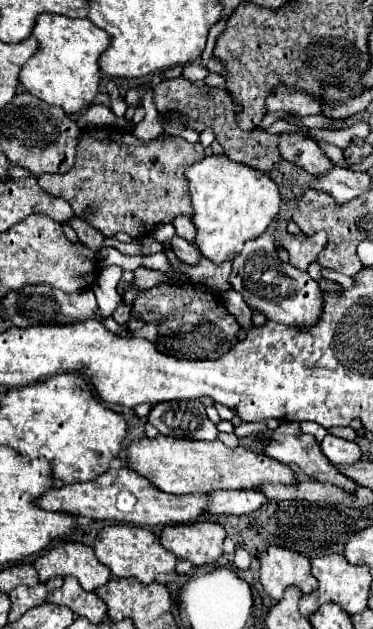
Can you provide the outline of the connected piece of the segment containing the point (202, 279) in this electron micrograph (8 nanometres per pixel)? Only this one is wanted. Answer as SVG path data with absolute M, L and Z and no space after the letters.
M165 247L165 255L169 257L169 261L173 263L173 267L177 271L187 273L191 277L191 281L197 285L203 285L203 287L219 291L219 293L225 293L231 287L227 283L229 273L231 273L231 261L225 261L221 265L213 265L211 261L201 259L199 265L185 265L185 263L179 263L179 259L175 259L175 253L169 247Z

